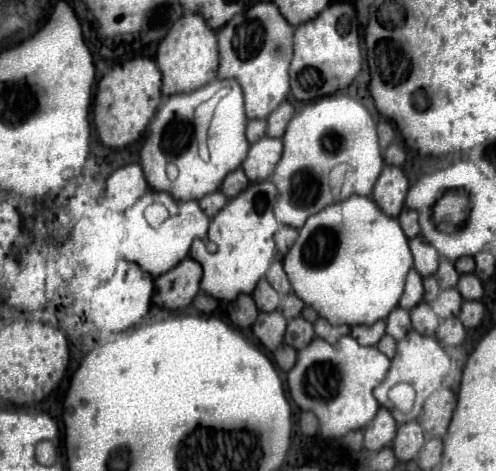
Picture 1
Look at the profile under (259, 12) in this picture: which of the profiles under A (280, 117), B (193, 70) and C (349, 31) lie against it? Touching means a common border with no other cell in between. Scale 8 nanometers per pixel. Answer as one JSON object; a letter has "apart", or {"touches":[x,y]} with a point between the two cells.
{"A":{"touches":[276,107]},"B":{"touches":[216,44]},"C":{"touches":[289,63]}}

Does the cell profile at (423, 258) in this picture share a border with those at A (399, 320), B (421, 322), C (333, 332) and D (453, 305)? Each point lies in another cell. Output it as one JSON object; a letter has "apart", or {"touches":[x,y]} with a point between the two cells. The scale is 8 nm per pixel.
{"A":"apart","B":"apart","C":"apart","D":"apart"}

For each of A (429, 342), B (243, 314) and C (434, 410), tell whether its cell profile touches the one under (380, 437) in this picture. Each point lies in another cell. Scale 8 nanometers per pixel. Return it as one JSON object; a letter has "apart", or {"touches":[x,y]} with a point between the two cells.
{"A":{"touches":[387,409]},"B":"apart","C":"apart"}

